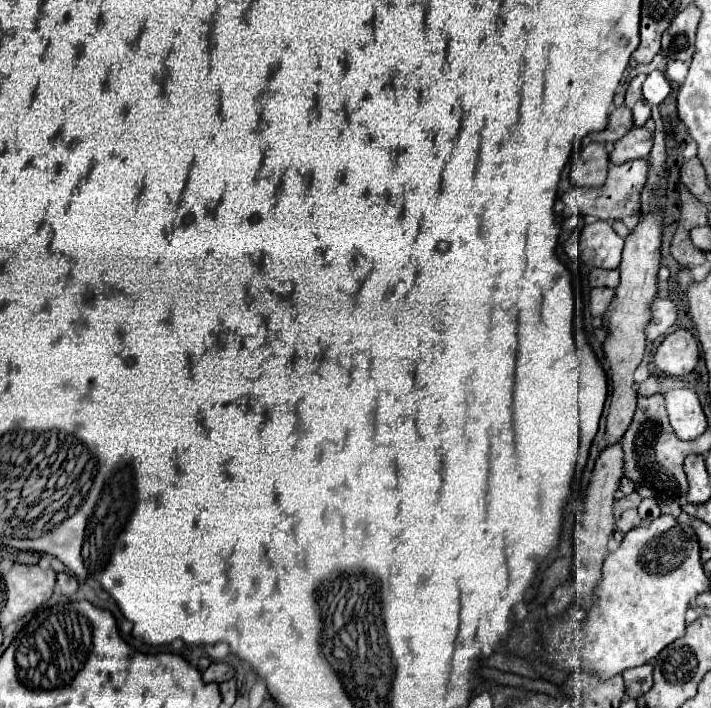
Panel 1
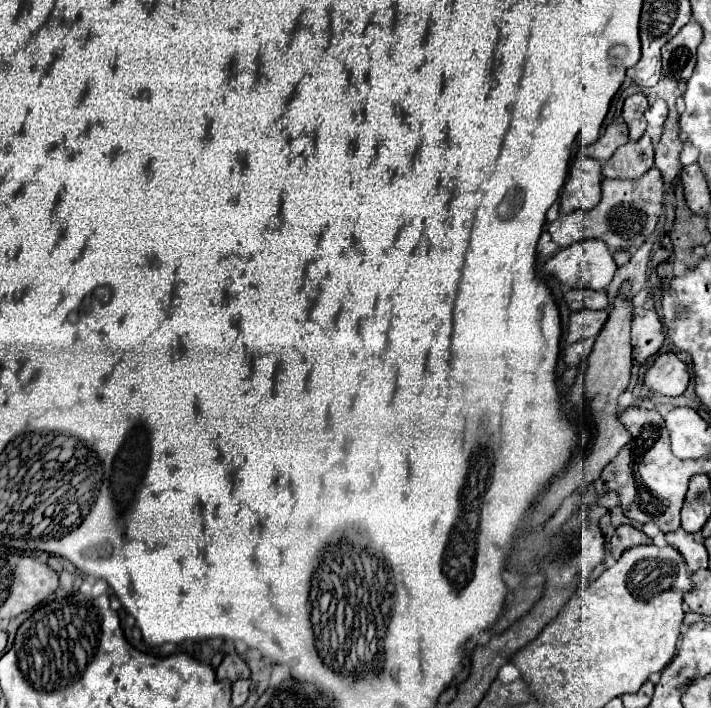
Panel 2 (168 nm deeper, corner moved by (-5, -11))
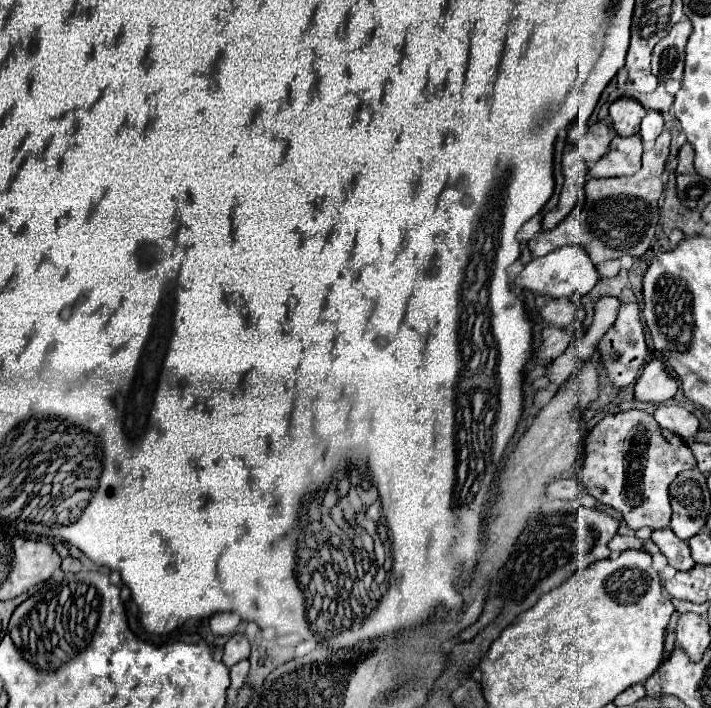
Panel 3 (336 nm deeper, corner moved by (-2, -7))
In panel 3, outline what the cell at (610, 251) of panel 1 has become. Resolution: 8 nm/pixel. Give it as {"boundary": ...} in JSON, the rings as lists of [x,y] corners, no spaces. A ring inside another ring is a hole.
{"boundary":[[[562,246],[542,258],[530,260],[524,270],[516,276],[516,286],[540,296],[550,296],[550,298],[572,298],[574,294],[588,294],[594,284],[598,282],[598,274],[594,264],[590,264],[590,258],[582,248],[578,246]]]}

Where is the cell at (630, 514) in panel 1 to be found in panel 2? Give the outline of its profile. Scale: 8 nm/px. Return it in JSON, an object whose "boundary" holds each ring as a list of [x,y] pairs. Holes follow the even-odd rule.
{"boundary":[[[619,526],[615,530],[615,534],[611,536],[611,554],[615,558],[619,558],[627,548],[631,546],[637,546],[637,544],[649,544],[651,538],[643,532],[643,530],[637,530],[633,526]]]}

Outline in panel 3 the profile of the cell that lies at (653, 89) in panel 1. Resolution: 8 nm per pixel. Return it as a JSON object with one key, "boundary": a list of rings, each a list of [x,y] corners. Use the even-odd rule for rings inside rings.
{"boundary":[[[650,110],[650,112],[644,116],[642,124],[640,124],[640,138],[642,138],[642,142],[644,142],[644,144],[652,144],[652,142],[658,138],[658,134],[662,132],[662,128],[664,128],[662,116],[660,116],[658,112]]]}

